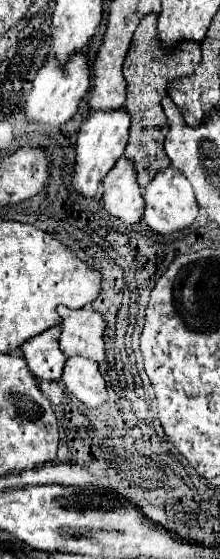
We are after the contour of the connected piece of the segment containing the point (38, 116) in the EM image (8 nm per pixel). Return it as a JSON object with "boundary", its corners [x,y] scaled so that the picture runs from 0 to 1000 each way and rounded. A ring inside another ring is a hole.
{"boundary":[[[345,95],[327,106],[309,106],[309,116],[291,120],[255,120],[255,106],[227,102],[164,131],[164,141],[145,148],[145,163],[118,177],[118,213],[145,220],[273,227],[345,202],[400,159],[409,159],[409,116],[391,95]]]}

